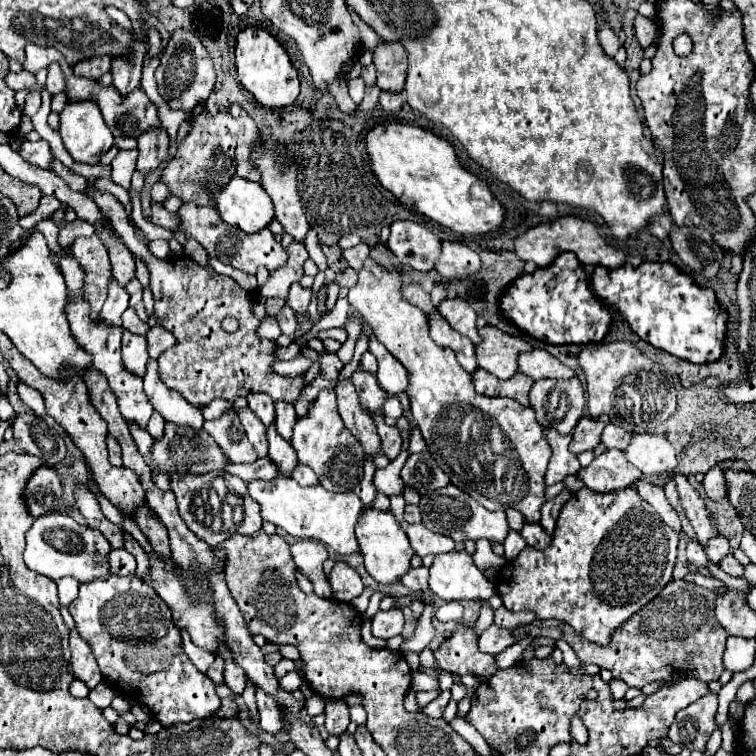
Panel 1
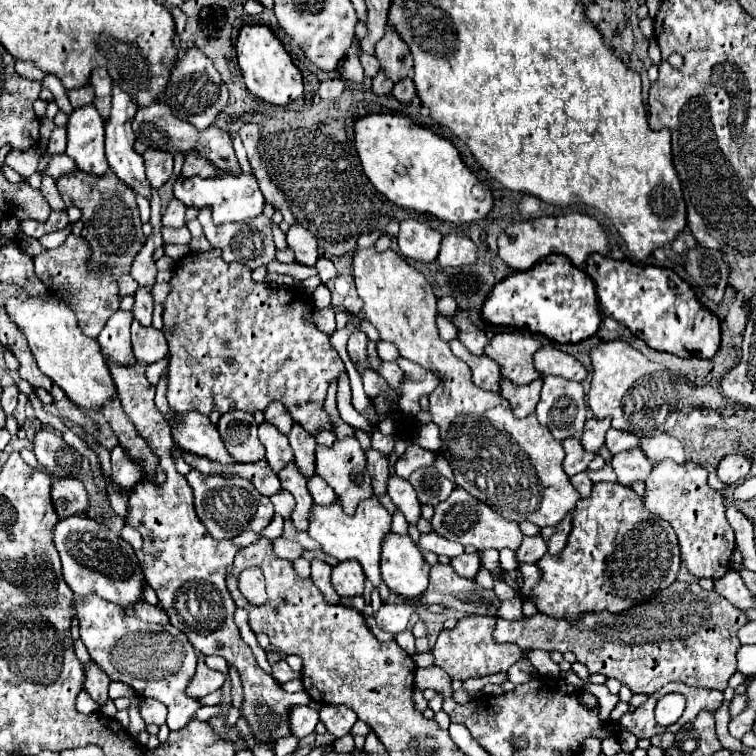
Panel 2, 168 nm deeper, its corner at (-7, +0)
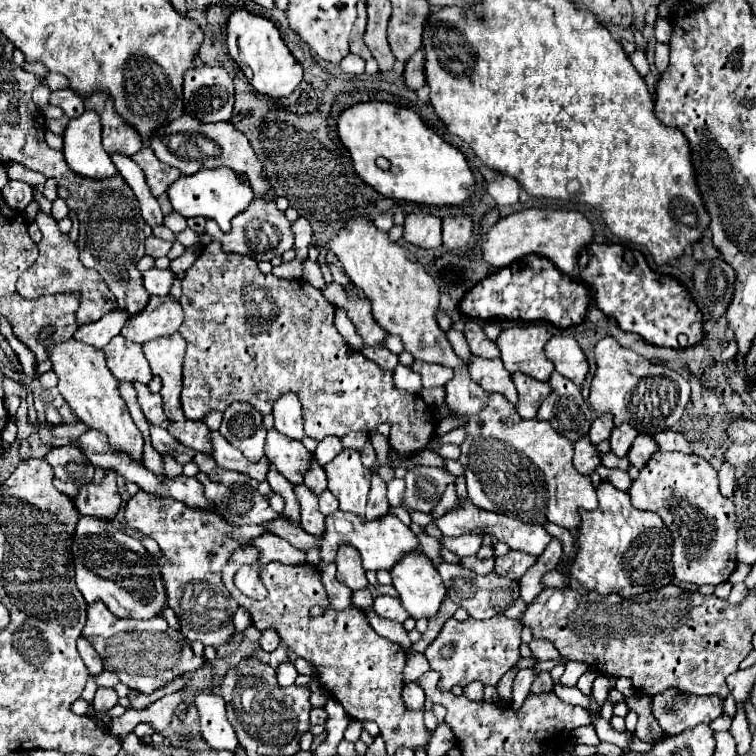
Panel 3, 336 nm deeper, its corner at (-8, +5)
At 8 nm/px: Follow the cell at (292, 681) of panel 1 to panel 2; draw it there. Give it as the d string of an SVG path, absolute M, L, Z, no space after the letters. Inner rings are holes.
M302 704L290 706L288 718L290 718L290 734L298 736L298 738L314 732L314 726L318 724L318 712L312 710L310 706L302 706Z

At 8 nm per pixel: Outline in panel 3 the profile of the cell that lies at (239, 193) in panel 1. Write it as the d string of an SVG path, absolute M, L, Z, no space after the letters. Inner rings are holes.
M201 169L195 175L181 175L175 183L171 183L169 187L169 201L175 213L183 215L183 217L205 217L205 219L213 219L217 221L217 225L221 227L221 231L229 231L231 229L231 219L245 211L247 205L255 199L251 185L247 181L247 177L231 171L231 169Z

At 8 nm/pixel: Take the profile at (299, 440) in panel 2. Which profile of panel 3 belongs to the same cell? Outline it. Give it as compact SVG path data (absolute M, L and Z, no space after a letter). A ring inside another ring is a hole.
M313 461L309 473L305 475L305 485L315 493L315 495L321 495L325 489L327 489L327 477L325 477L325 471L319 463Z

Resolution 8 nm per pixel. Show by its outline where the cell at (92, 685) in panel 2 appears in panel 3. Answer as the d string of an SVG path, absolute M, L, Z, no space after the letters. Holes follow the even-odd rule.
M99 687L97 693L95 693L95 699L93 699L93 707L95 707L95 711L109 711L117 705L117 699L119 697L117 697L115 689Z

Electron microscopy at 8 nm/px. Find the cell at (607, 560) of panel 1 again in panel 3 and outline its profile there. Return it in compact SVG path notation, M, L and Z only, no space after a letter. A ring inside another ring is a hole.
M603 481L597 489L599 507L595 511L583 511L581 513L581 527L577 529L577 559L569 565L569 587L579 593L597 591L601 595L619 593L623 597L639 595L645 591L655 591L673 581L673 565L671 565L671 553L673 553L673 539L671 533L665 529L665 523L659 515L649 511L637 511L631 505L631 499L625 491L615 489L611 483Z

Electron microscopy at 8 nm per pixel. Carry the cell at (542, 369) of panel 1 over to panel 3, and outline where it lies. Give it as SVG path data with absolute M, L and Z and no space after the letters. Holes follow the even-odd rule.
M553 335L545 345L545 353L563 377L571 379L575 385L581 385L585 381L589 373L589 363L573 337Z

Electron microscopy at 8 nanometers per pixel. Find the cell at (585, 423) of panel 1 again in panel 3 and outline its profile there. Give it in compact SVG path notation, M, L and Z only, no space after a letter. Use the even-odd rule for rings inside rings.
M605 413L601 417L597 417L593 423L591 423L591 431L589 431L589 439L593 445L599 445L601 441L609 439L611 431L613 431L613 417L611 413Z

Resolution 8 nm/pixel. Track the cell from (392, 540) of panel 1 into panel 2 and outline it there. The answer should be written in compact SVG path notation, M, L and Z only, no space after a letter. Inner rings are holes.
M388 534L382 542L382 580L386 586L406 598L418 600L428 586L430 564L426 564L422 552L408 534Z

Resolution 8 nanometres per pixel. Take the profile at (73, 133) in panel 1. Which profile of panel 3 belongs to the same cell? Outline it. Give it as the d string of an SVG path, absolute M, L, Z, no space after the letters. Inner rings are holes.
M95 111L71 119L63 133L63 155L75 175L107 179L117 173L109 153L101 145L101 123Z

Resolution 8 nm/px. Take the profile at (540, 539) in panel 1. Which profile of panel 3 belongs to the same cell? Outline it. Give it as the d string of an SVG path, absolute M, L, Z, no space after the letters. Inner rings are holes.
M509 551L503 557L495 559L495 573L499 573L501 577L519 581L523 577L523 573L537 561L537 557L527 555L527 553L519 553L519 551Z

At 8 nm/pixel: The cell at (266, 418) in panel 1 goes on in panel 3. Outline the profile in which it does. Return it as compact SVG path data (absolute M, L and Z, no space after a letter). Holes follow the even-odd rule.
M287 393L281 399L277 399L273 407L275 417L275 429L291 439L303 439L303 417L301 417L301 403L295 397L295 393Z

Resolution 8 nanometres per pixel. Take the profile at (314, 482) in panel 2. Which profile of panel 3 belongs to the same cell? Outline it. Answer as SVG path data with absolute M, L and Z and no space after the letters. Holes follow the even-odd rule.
M329 489L325 493L321 493L321 497L319 497L319 509L321 509L323 515L331 515L331 513L335 513L339 509L339 501L329 493Z

